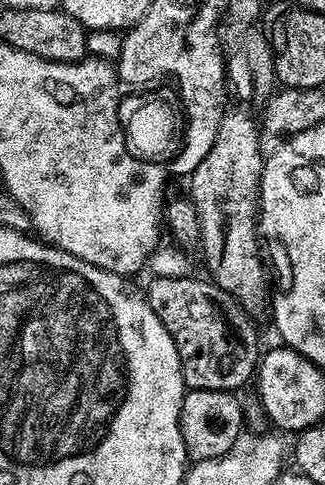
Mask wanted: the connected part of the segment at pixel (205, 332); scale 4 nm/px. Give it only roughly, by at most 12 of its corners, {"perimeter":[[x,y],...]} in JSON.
{"perimeter":[[154,275],[145,298],[186,389],[258,371],[250,317],[212,279]]}

